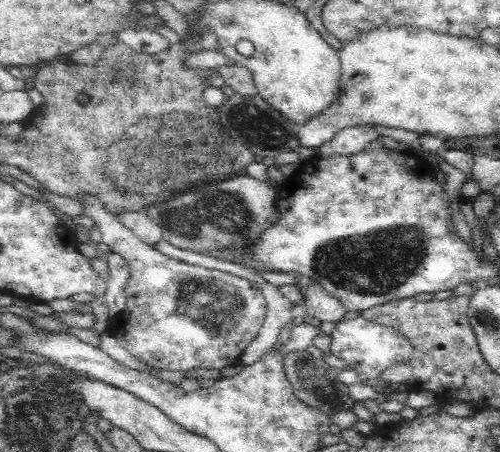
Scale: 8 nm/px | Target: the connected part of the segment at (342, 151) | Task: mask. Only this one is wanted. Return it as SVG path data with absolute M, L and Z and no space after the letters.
M356 125L343 128L331 141L316 149L317 157L332 156L334 154L350 156L364 150L368 142L377 140L379 134L373 126Z

